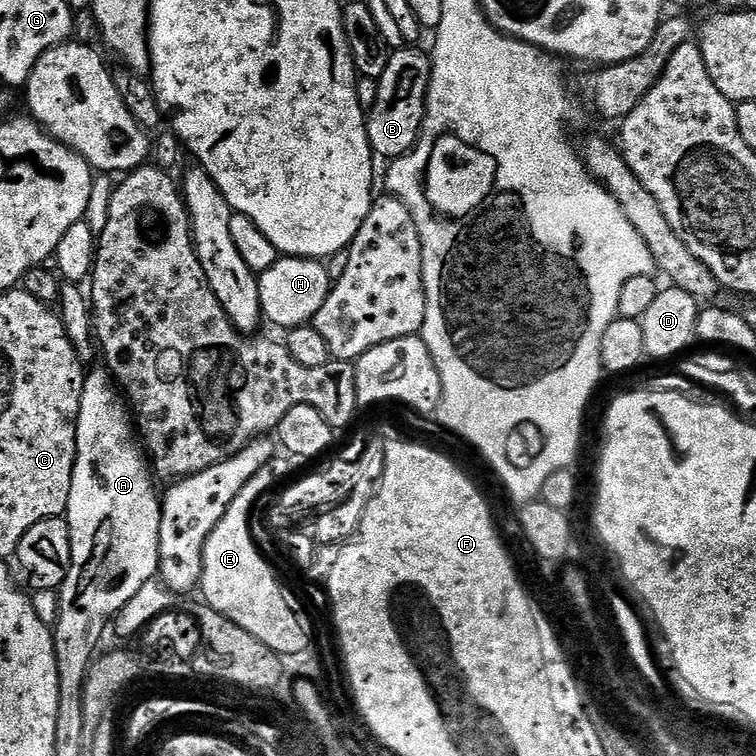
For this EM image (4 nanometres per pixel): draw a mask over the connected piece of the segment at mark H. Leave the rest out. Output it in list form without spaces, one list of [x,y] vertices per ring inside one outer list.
[[[284,256],[270,270],[259,273],[260,310],[265,321],[277,324],[281,330],[312,324],[318,310],[326,302],[333,280],[328,277],[324,264],[307,256]]]

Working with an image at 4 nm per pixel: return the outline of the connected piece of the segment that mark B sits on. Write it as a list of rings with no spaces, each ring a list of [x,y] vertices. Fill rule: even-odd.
[[[405,46],[393,51],[390,62],[386,62],[386,71],[382,73],[382,78],[376,81],[378,94],[374,98],[374,106],[367,109],[366,119],[368,122],[368,141],[373,153],[377,157],[385,156],[385,161],[397,160],[400,156],[405,156],[418,142],[422,122],[424,121],[424,111],[426,110],[426,98],[428,97],[428,87],[432,77],[432,57],[427,51],[423,52],[420,46]]]

